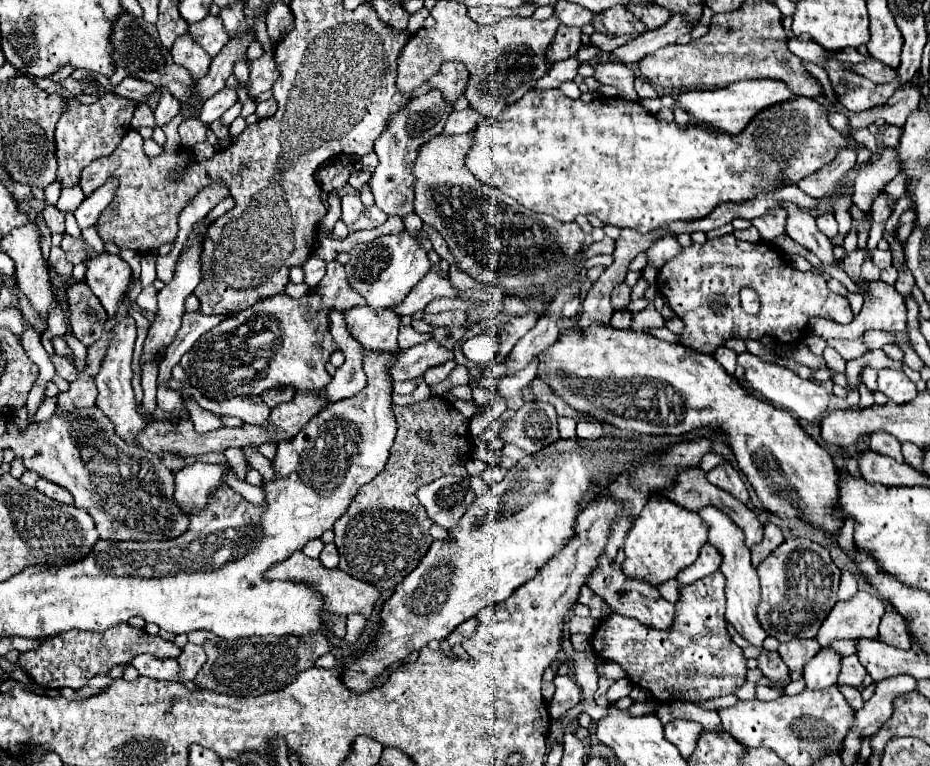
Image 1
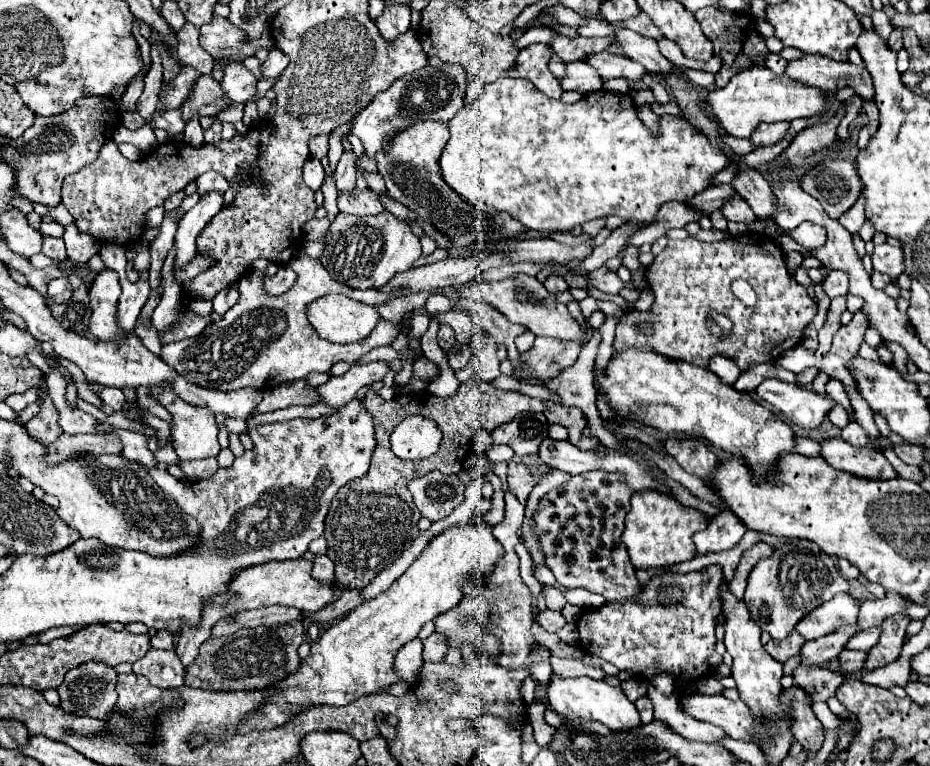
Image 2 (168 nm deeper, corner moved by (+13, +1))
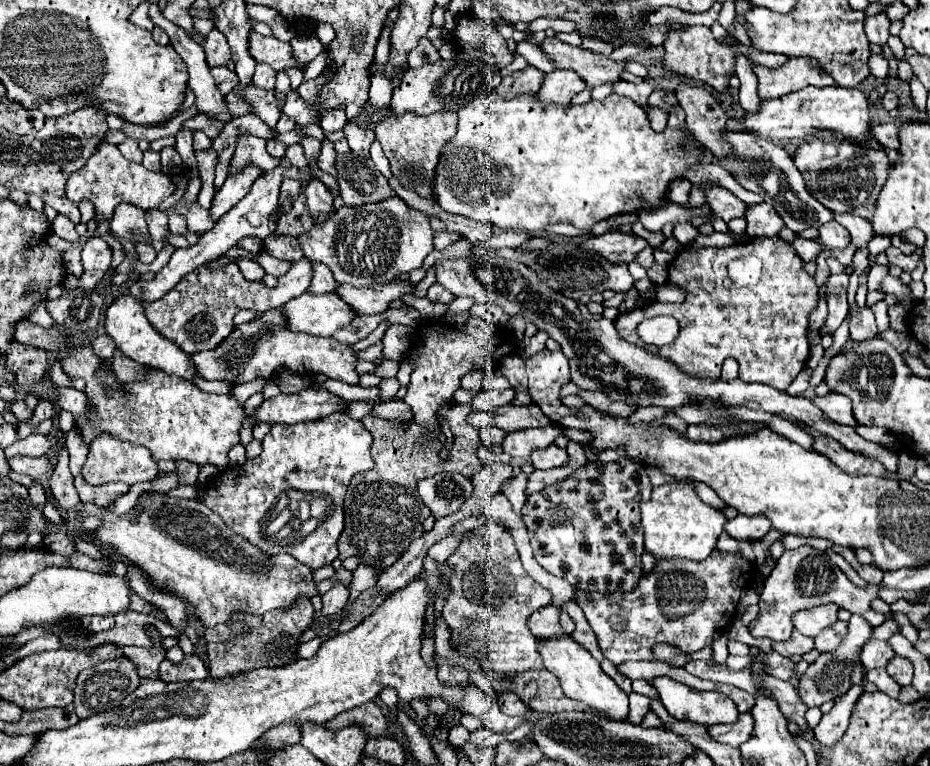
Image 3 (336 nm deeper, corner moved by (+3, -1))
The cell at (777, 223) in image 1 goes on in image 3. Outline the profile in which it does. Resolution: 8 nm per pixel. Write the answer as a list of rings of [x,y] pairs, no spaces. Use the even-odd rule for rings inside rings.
[[[710,187],[710,189],[706,189],[706,203],[714,211],[714,215],[724,219],[726,223],[730,219],[744,217],[746,209],[748,209],[748,205],[744,201],[740,201],[734,193],[730,193],[724,187]]]

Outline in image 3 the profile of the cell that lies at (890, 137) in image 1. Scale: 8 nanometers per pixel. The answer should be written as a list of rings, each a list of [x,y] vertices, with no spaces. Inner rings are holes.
[[[884,123],[884,125],[876,125],[872,129],[872,135],[890,149],[898,149],[898,125],[896,123]]]

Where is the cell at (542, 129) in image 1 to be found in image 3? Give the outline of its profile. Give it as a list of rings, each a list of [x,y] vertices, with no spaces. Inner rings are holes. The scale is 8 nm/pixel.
[[[490,91],[458,111],[458,131],[442,147],[436,167],[434,193],[438,205],[474,221],[540,235],[548,225],[568,223],[576,229],[592,229],[594,223],[642,209],[656,209],[666,203],[666,187],[700,167],[704,147],[688,129],[654,133],[646,111],[628,97],[608,95],[604,101],[584,105],[542,107],[536,93],[502,99]]]

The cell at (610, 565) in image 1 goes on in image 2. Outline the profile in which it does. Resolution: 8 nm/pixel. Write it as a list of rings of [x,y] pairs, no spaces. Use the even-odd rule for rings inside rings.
[[[588,471],[546,493],[532,515],[534,535],[544,553],[546,567],[564,587],[582,587],[600,593],[606,601],[628,599],[640,593],[628,551],[622,543],[624,517],[630,509],[632,489],[620,473]]]

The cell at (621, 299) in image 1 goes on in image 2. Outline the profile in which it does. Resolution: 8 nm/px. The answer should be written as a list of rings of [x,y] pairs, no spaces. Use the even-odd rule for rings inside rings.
[[[600,267],[596,271],[592,271],[590,275],[590,283],[602,291],[602,293],[610,293],[610,295],[618,295],[620,289],[624,287],[624,281],[614,273],[614,271],[608,271],[606,267]]]

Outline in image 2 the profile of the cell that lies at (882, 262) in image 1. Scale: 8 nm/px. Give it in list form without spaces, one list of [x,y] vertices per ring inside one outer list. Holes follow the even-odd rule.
[[[888,243],[876,245],[872,253],[874,271],[890,275],[890,279],[898,279],[904,273],[904,255],[900,247],[892,247]]]

